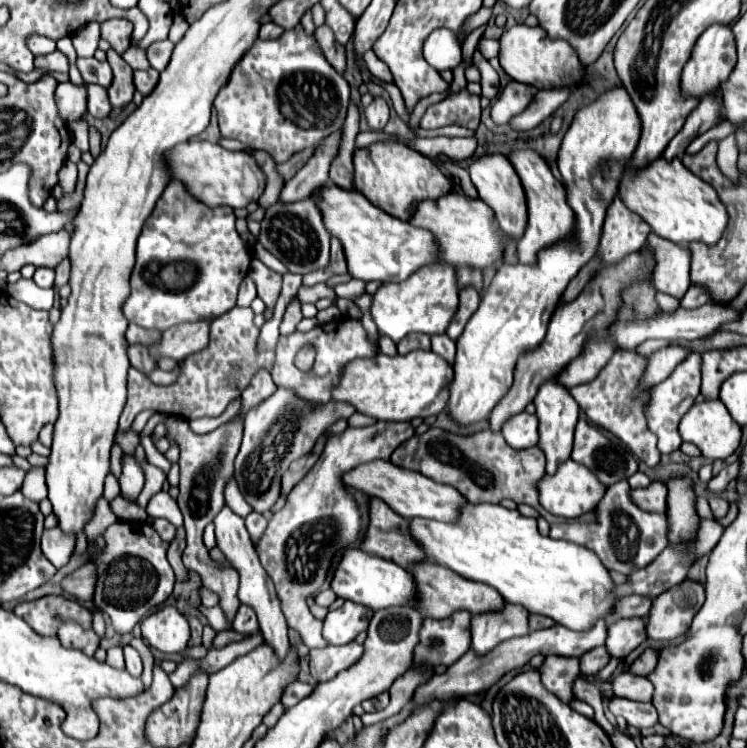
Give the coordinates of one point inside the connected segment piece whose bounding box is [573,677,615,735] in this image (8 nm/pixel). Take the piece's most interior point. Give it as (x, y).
(582, 689)

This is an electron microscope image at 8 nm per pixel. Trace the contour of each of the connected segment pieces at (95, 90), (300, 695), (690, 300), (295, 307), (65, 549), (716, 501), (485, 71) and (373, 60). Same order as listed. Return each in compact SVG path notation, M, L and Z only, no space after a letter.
M87 85L87 113L97 119L107 117L111 111L111 103L107 99L107 89L101 85Z
M294 681L287 686L285 689L285 695L283 695L283 703L285 703L285 707L293 707L307 697L312 691L314 687L307 683L303 683L300 681Z
M691 285L691 287L687 289L687 293L685 293L685 297L681 299L681 307L685 307L685 309L697 309L697 307L705 305L707 301L709 301L707 291L703 291L703 289L697 287L697 285Z
M293 299L293 301L289 303L289 307L287 307L285 315L283 315L281 335L291 335L291 333L295 331L297 323L299 323L301 319L303 319L303 315L301 315L301 305L299 305L299 301L297 301L297 299Z
M45 529L43 539L41 539L41 549L43 555L57 567L61 569L63 565L69 563L71 553L73 553L75 541L71 535L63 535L59 529Z
M717 495L709 499L709 505L711 505L711 511L713 511L715 519L719 519L719 517L725 517L725 515L727 515L727 511L729 511L729 503L727 503L725 499L717 497Z
M478 48L475 49L473 54L473 64L479 67L481 71L481 87L483 87L483 95L487 99L495 99L497 91L499 91L499 75L497 71L489 65L489 61L485 61Z
M367 51L365 55L363 55L363 59L365 59L365 63L367 63L367 67L369 67L369 71L373 73L373 75L377 75L381 81L385 81L385 83L393 83L393 77L391 77L391 71L389 71L389 67L373 53L373 51Z

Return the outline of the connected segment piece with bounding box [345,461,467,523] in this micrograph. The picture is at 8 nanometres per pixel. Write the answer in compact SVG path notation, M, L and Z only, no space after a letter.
M375 461L375 463L365 463L361 467L355 467L345 475L345 483L355 489L361 489L371 497L383 499L397 515L405 519L423 517L423 519L435 519L443 523L457 523L461 515L461 507L465 507L467 503L467 499L455 487L437 483L417 471L401 469L391 461Z

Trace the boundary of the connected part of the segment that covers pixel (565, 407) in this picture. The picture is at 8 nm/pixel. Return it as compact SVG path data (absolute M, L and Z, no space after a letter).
M557 379L545 381L537 395L535 395L535 407L537 407L537 417L539 417L539 447L543 449L547 457L547 473L555 473L555 469L569 459L571 447L573 447L573 431L577 425L579 417L579 405L571 397L569 389L563 387Z

